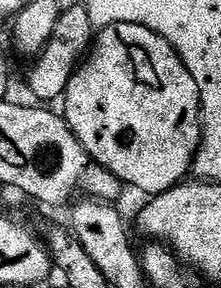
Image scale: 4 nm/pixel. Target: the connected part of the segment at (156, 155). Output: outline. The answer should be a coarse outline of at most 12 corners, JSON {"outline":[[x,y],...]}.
{"outline":[[134,23],[95,34],[62,116],[155,195],[189,176],[200,92]]}

